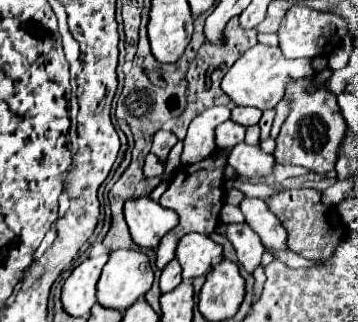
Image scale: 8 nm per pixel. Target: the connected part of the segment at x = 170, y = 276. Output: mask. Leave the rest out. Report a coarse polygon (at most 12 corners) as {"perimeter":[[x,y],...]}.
{"perimeter":[[178,259],[162,269],[160,289],[162,293],[182,281]]}

